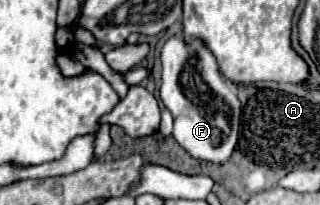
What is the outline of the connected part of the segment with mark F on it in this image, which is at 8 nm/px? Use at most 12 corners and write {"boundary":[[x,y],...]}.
{"boundary":[[200,40],[164,44],[160,98],[192,158],[238,144],[236,84]]}

